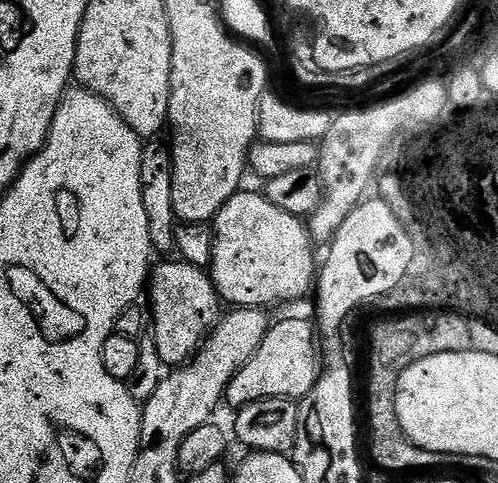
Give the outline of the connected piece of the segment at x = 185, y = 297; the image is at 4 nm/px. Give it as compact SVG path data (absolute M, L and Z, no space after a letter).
M162 261L162 264L151 270L148 280L148 315L152 320L152 337L156 341L156 350L160 352L160 358L166 362L167 368L177 369L184 363L190 362L202 346L207 334L214 330L220 318L220 300L218 291L214 287L214 281L203 268L185 261Z

